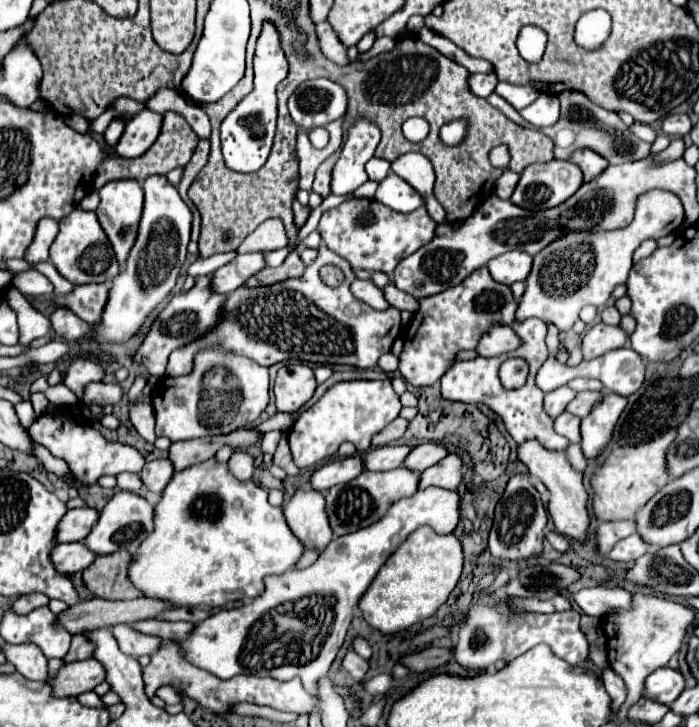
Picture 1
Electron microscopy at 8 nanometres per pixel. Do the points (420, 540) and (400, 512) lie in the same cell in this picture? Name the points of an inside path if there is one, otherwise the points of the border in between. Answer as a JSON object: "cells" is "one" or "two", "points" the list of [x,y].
{"cells":"two","points":[[364,597],[368,588],[371,587],[372,582],[376,579],[380,568],[384,567],[388,558],[418,528],[429,526],[440,534],[455,533]]}

